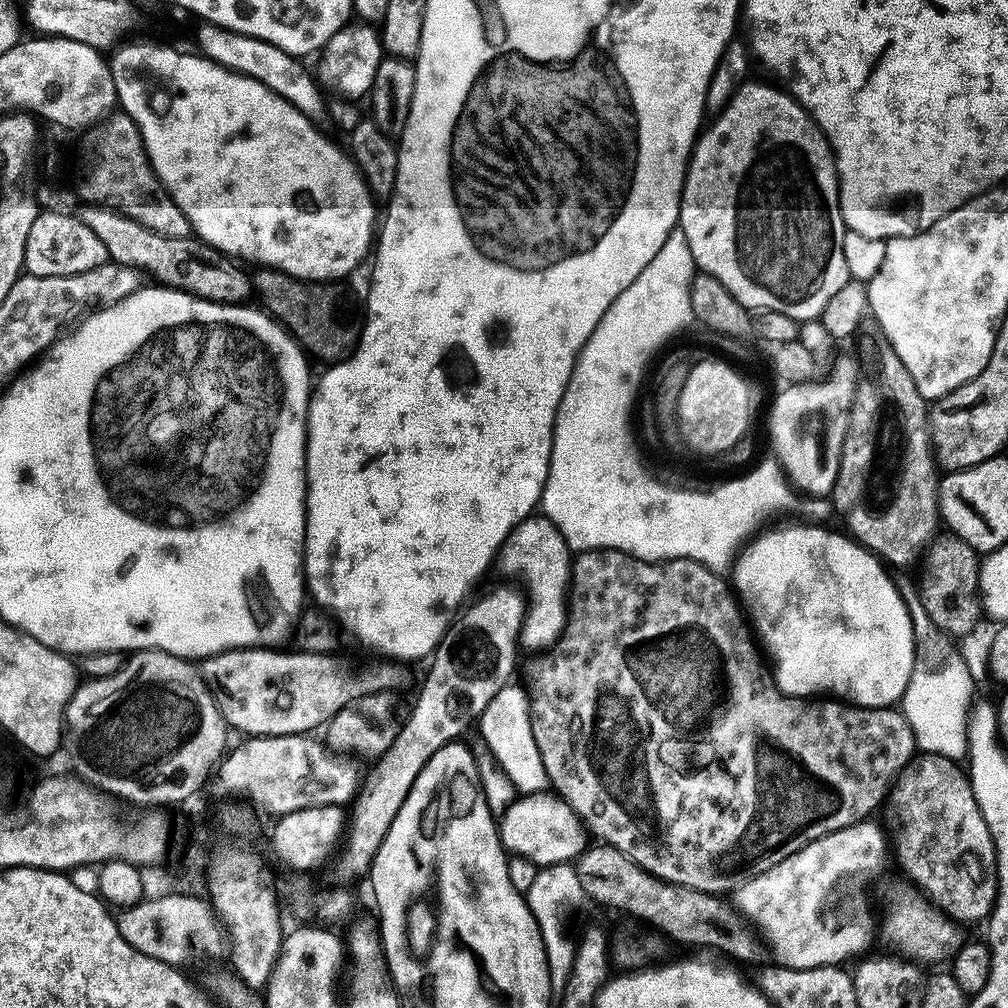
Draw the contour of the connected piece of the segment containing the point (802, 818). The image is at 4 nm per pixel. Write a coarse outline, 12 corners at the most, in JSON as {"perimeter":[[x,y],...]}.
{"perimeter":[[577,551],[524,668],[721,894],[869,819],[907,715],[781,692],[699,560]]}

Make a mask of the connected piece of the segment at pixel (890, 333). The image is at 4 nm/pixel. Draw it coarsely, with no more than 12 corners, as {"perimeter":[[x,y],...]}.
{"perimeter":[[954,218],[886,243],[870,316],[940,400],[979,377],[1002,300],[958,274]]}

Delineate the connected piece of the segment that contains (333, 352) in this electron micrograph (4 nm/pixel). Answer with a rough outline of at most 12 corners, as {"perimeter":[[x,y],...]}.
{"perimeter":[[253,271],[259,303],[305,353],[348,359],[362,304],[334,280]]}

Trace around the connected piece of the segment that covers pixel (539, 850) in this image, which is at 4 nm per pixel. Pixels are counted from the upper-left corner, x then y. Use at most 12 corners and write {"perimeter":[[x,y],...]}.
{"perimeter":[[524,794],[501,825],[509,853],[537,866],[585,851],[586,829],[555,794]]}

